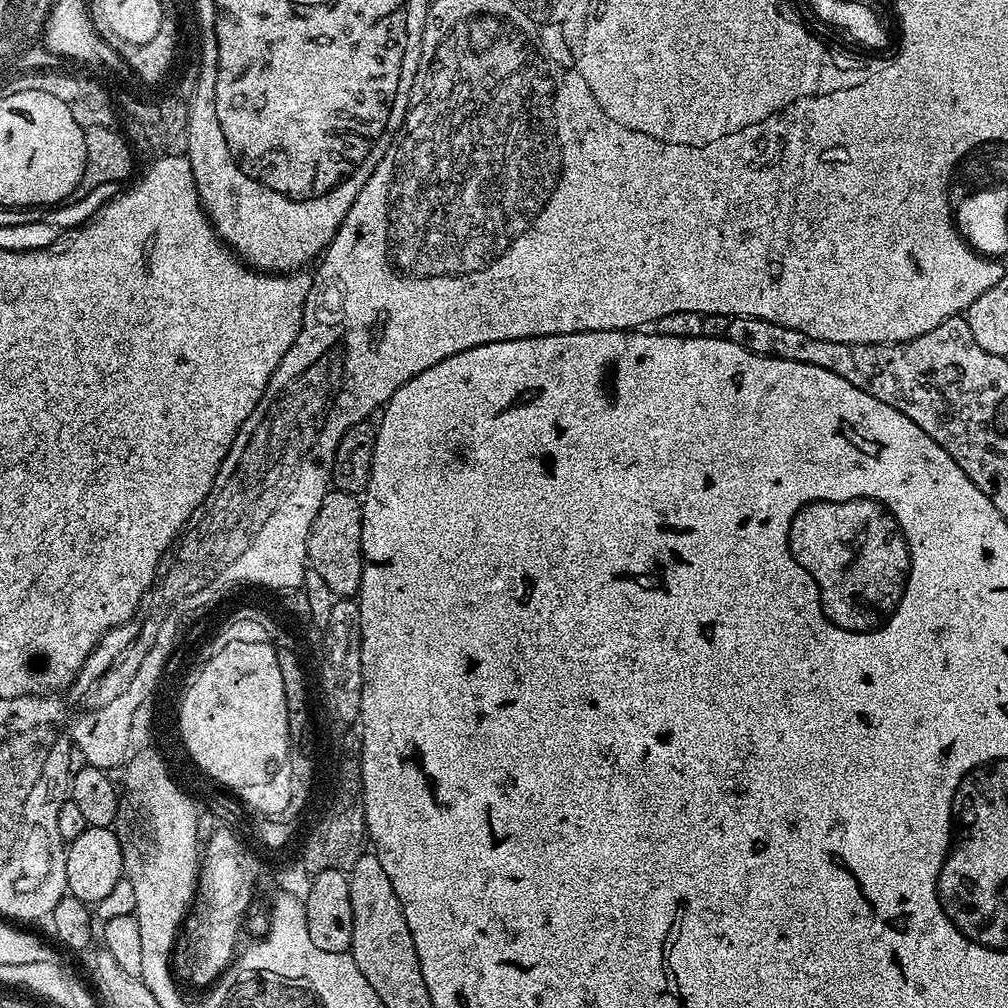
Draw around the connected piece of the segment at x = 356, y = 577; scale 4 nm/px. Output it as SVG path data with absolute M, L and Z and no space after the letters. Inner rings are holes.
M331 489L315 515L307 538L307 556L311 571L325 579L326 586L337 598L355 597L360 590L364 569L361 554L361 506L357 495Z

